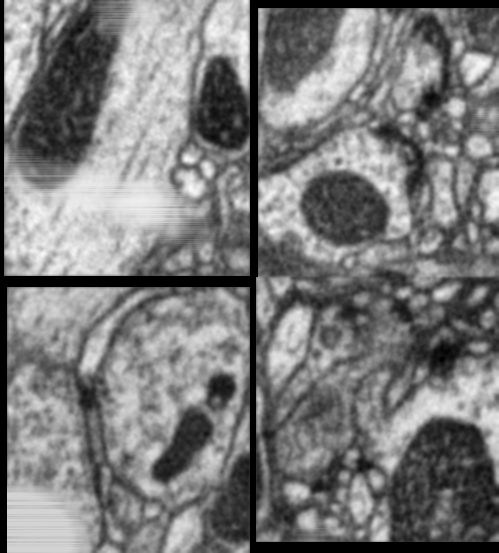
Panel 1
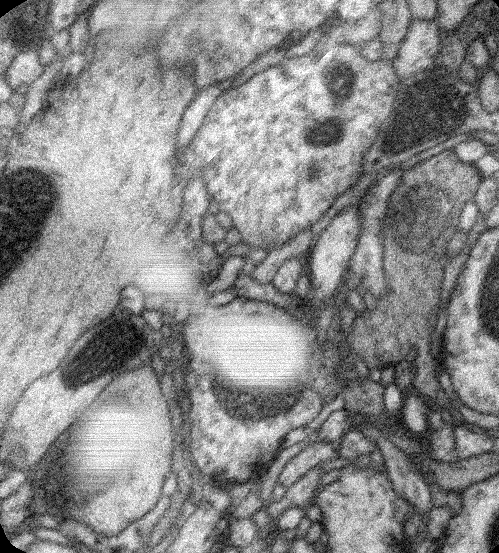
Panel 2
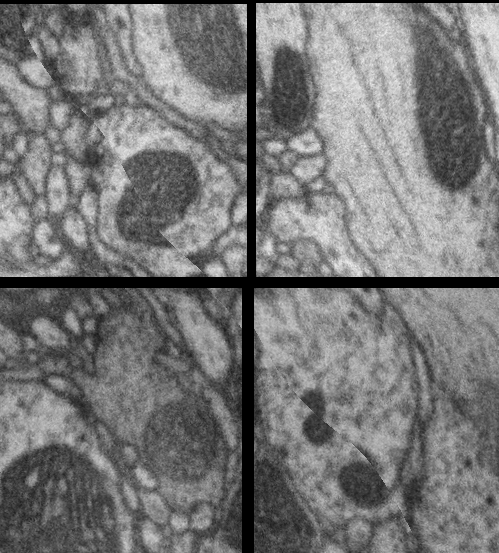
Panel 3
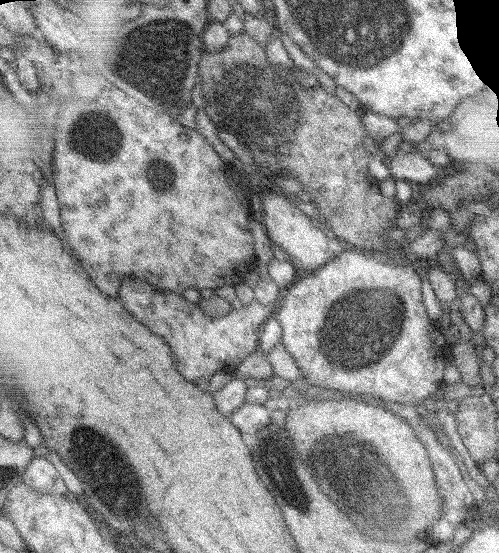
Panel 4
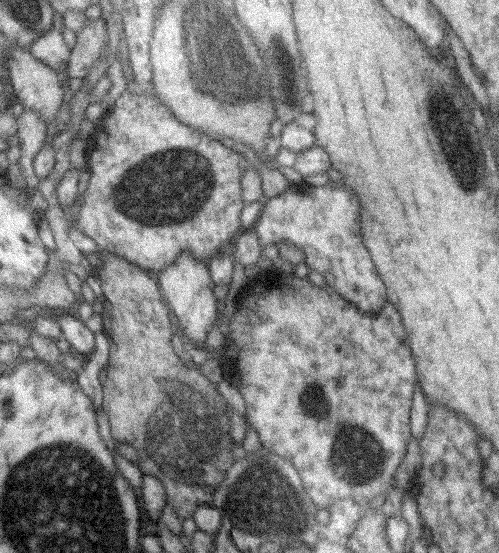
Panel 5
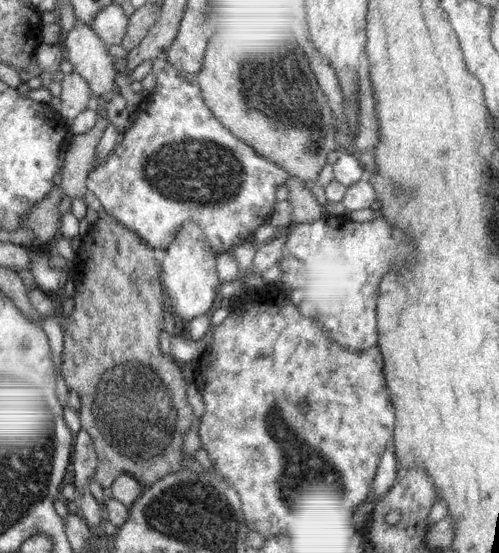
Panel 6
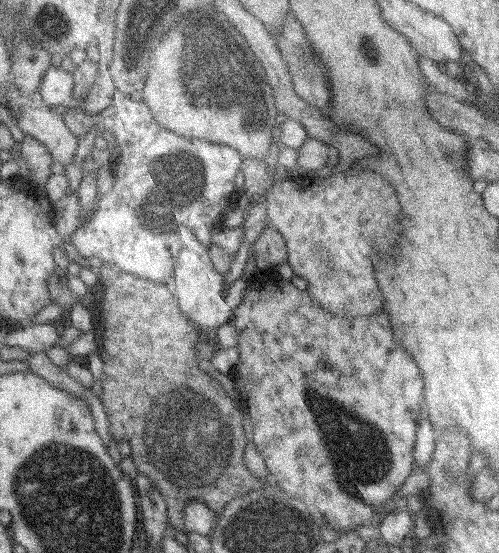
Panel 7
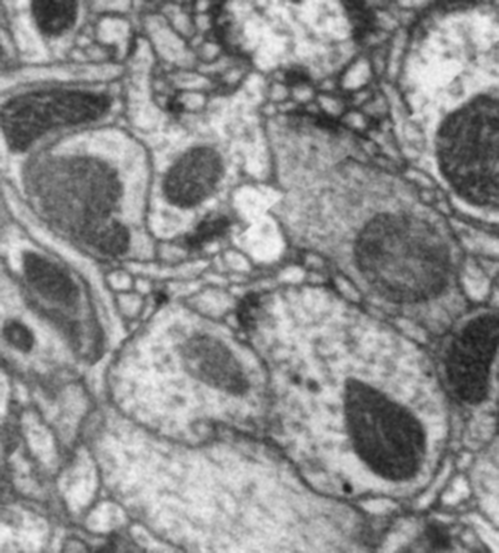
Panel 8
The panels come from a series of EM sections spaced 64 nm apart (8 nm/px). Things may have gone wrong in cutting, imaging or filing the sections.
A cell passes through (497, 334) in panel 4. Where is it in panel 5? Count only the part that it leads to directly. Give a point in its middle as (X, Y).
(29, 130)

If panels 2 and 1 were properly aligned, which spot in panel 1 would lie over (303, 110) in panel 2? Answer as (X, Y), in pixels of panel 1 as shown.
(161, 423)

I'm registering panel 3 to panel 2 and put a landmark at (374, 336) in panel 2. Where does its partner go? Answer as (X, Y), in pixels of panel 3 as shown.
(128, 344)

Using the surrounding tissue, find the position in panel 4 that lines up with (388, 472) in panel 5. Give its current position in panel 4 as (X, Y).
(58, 132)

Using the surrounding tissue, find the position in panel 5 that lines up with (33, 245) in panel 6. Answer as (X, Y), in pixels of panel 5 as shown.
(63, 316)

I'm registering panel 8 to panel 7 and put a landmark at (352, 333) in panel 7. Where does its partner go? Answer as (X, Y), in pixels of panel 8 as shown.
(277, 406)

